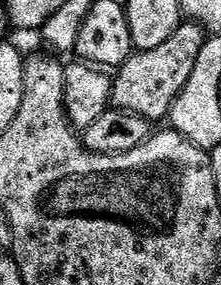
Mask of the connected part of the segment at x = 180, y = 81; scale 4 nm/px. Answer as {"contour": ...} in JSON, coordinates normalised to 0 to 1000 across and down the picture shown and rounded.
{"contour":[[[833,77],[729,161],[652,182],[597,179],[584,207],[543,232],[511,267],[502,361],[534,389],[597,393],[674,428],[751,425],[774,400],[783,358],[837,316],[873,232],[891,232],[900,179],[928,151],[928,102],[914,84]]]}

